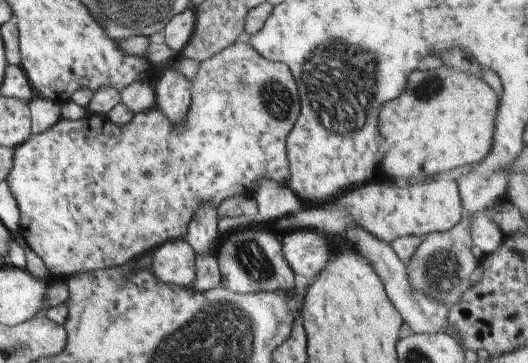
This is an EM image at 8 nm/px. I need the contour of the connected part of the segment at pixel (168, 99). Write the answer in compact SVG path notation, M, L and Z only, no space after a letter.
M168 68L158 80L151 82L154 85L157 107L172 122L172 126L182 126L192 100L192 85L188 78L176 68Z

